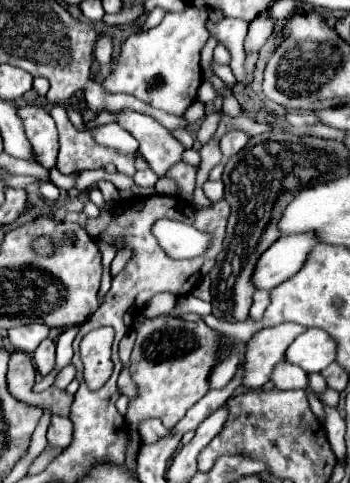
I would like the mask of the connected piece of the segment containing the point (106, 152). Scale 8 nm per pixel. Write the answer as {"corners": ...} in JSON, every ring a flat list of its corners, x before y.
{"corners":[[55,104,51,108,51,116,57,124,59,130,59,156,57,156,57,170,61,174,73,174,73,172,81,172,81,170,93,170,93,168,103,168,105,164,113,162,117,166,119,172,133,176,135,174,135,154,129,156,121,156,105,146,99,146,89,130,77,130,63,104]]}

